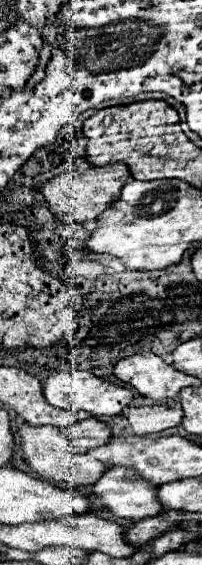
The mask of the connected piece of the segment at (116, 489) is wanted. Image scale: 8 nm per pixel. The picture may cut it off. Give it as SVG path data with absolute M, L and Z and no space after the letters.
M107 467L101 479L89 485L89 491L103 509L129 521L163 511L161 503L155 501L157 485L145 483L127 467Z

